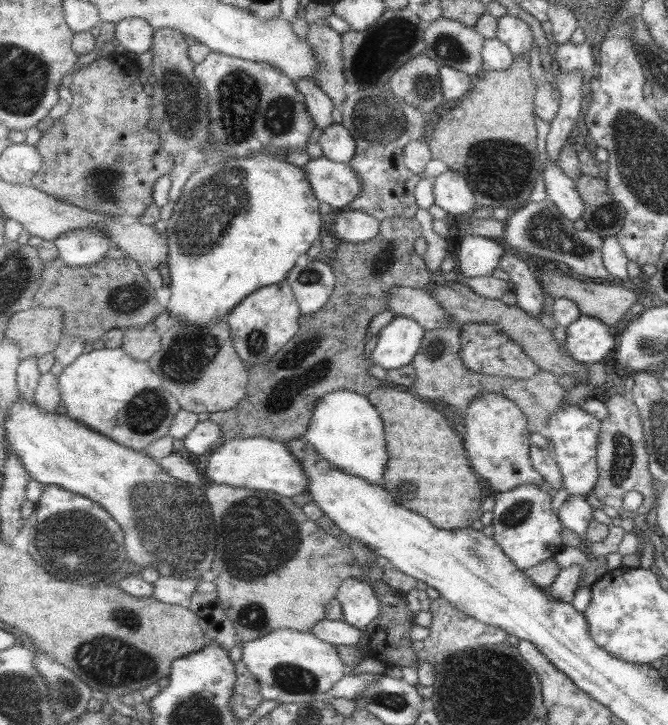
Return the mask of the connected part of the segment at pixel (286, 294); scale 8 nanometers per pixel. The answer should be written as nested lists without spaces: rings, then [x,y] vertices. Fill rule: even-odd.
[[[283,280],[281,283],[261,287],[243,299],[233,311],[226,316],[234,337],[234,346],[245,364],[267,364],[282,348],[299,334],[299,317],[302,309],[291,285]]]

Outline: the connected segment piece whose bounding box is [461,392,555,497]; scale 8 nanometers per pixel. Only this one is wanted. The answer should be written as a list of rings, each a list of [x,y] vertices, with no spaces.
[[[497,392],[479,394],[461,416],[461,423],[466,430],[467,440],[464,444],[467,446],[467,454],[471,457],[473,468],[484,478],[485,484],[496,492],[507,492],[523,484],[535,484],[553,497],[554,488],[533,470],[527,456],[529,432],[525,418],[522,409],[507,396]]]

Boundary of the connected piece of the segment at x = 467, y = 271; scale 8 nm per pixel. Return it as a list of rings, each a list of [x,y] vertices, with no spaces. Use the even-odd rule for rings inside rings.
[[[481,235],[458,237],[455,250],[460,264],[460,279],[491,276],[501,263],[501,255],[507,253],[500,239]]]

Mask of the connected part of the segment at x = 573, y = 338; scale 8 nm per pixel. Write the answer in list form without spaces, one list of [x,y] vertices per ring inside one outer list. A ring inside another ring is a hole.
[[[580,315],[575,321],[565,327],[564,350],[577,362],[591,364],[601,358],[610,359],[614,347],[615,334],[611,335],[608,326],[596,318]]]

